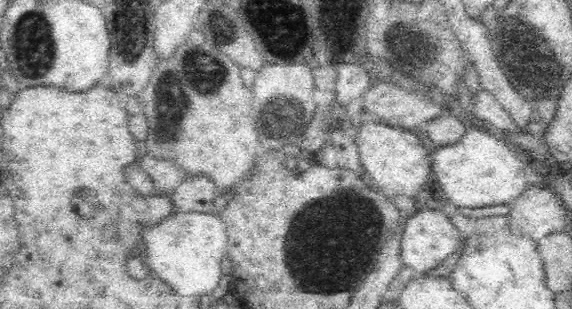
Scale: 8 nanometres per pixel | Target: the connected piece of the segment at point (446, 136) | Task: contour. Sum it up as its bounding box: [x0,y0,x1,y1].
[422,112,466,148]

